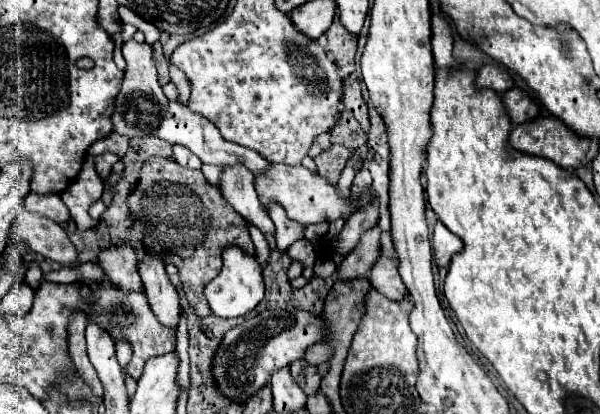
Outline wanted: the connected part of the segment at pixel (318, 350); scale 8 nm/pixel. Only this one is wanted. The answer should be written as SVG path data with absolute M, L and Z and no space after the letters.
M314 343L312 347L306 349L302 361L306 361L308 365L320 365L320 363L324 363L330 355L332 355L332 349L330 349L326 343Z

